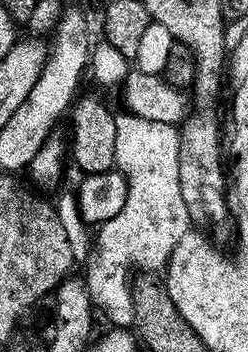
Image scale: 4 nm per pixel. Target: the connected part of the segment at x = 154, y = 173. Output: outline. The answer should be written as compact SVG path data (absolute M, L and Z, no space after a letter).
M130 117L128 121L118 120L115 124L116 169L124 174L129 182L127 202L119 216L96 231L95 245L87 259L89 294L94 300L96 309L100 313L102 310L103 313L109 314L108 325L113 328L133 326L135 320L131 285L131 279L134 277L133 270L141 270L137 272L164 271L173 259L175 248L179 248L181 241L188 238L191 233L187 204L183 204L183 188L179 188L180 129L158 122L144 122L142 118Z

